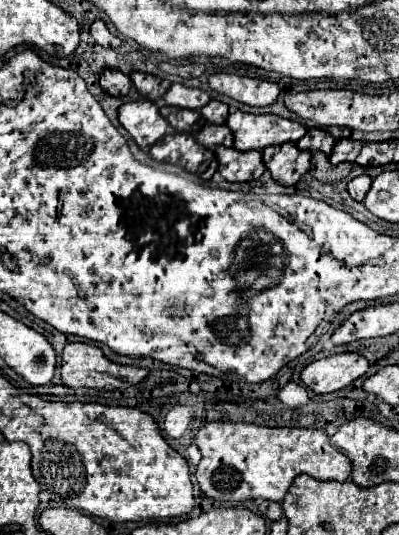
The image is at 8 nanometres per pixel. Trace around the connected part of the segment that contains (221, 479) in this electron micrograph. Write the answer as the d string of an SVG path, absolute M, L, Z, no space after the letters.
M212 421L196 433L194 443L202 453L196 465L200 489L206 497L220 501L246 501L258 497L282 501L294 477L300 473L308 473L320 481L346 481L352 473L350 459L330 445L324 429Z

